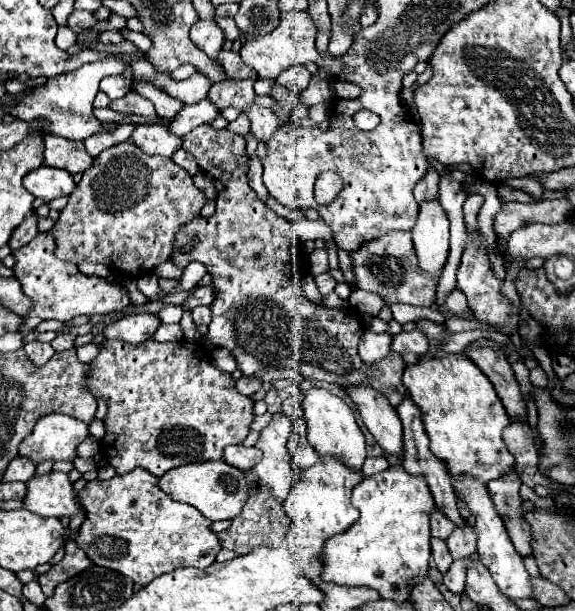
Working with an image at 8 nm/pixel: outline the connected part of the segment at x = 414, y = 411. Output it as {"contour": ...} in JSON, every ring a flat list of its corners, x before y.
{"contour":[[405,395,405,399,401,401,401,405,397,407,397,413,403,421,403,441,405,441,405,455,403,455,403,469,409,473,409,475,417,475,417,477,425,477,431,493,433,493,433,499,437,503,437,507,455,523,455,525,463,525,463,519,457,511,457,495,455,495,455,489,453,489,453,483,451,483,451,477,447,473,447,465,437,459,431,451,429,451,429,437,425,433,425,427,423,427,423,421,421,421,421,411,419,407,413,403,413,399,409,395]]}

